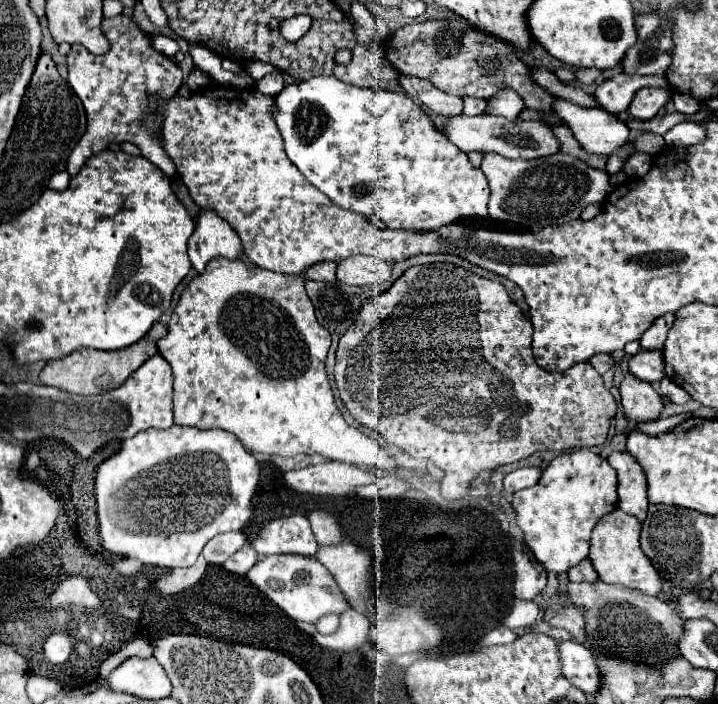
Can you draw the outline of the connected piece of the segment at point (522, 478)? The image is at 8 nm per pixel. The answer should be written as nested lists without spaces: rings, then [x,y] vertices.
[[[522,467],[522,469],[516,469],[516,471],[508,473],[504,477],[504,491],[506,493],[516,493],[520,489],[532,487],[540,479],[540,473],[542,471],[538,467]]]

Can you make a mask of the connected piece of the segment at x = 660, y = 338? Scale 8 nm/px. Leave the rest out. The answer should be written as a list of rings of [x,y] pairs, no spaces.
[[[668,313],[668,315],[662,315],[660,319],[656,319],[652,323],[652,327],[640,339],[642,349],[662,349],[664,341],[666,341],[666,335],[668,335],[674,321],[676,321],[674,313]]]

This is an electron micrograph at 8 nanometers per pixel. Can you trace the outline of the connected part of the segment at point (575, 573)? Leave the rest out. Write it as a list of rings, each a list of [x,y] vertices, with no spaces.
[[[584,559],[584,561],[580,561],[578,565],[574,565],[568,571],[568,579],[570,581],[588,581],[588,583],[594,583],[594,581],[598,581],[598,575],[596,575],[592,563],[588,563],[588,559]]]

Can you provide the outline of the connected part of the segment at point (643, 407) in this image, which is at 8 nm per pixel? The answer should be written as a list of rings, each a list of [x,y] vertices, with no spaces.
[[[632,373],[624,375],[620,383],[620,395],[624,413],[634,423],[658,419],[664,407],[662,397],[654,391],[654,387],[650,383],[644,383],[642,379],[634,379]]]

